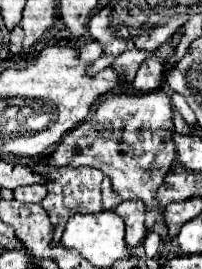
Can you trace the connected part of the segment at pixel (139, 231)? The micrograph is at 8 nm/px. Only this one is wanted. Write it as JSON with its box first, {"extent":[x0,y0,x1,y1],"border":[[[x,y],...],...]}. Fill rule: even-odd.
{"extent":[112,200,146,248],"border":[[[124,200],[120,202],[116,208],[112,208],[112,212],[116,212],[124,224],[126,224],[126,242],[128,246],[136,248],[144,234],[146,234],[146,228],[144,228],[144,202],[142,200]]]}

